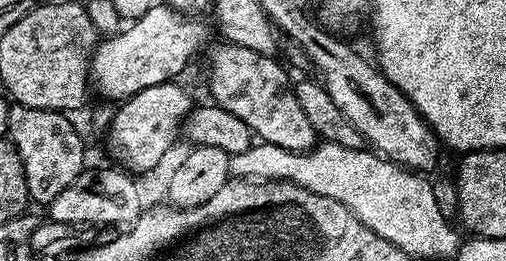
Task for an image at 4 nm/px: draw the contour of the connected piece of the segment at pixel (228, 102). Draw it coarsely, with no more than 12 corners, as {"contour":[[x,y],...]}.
{"contour":[[220,41],[208,55],[211,102],[257,140],[318,143],[285,64]]}

